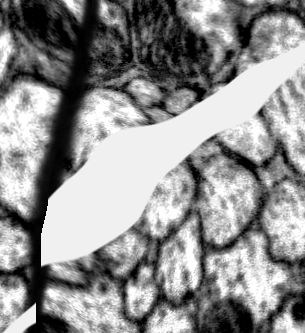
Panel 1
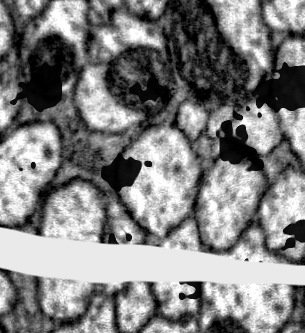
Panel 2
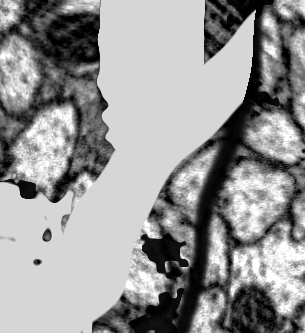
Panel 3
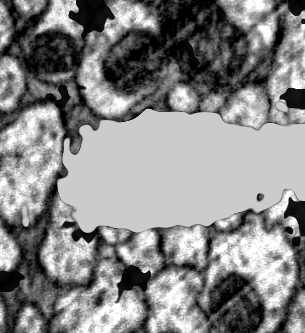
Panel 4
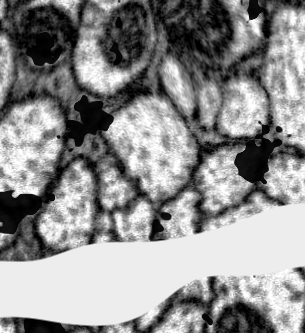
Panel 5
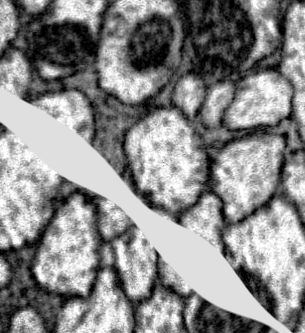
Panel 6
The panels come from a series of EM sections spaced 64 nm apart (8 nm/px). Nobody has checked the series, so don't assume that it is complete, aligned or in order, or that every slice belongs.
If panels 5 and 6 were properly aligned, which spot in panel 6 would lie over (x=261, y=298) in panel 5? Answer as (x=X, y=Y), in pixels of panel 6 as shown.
(x=261, y=264)

